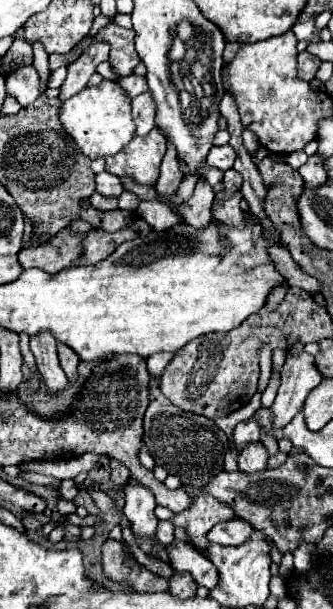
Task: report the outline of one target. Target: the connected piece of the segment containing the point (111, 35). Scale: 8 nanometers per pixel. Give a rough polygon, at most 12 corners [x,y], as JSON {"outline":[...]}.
{"outline":[[118,24],[84,36],[80,46],[108,42],[110,66],[116,76],[128,76],[140,58],[134,50],[134,30]]}

